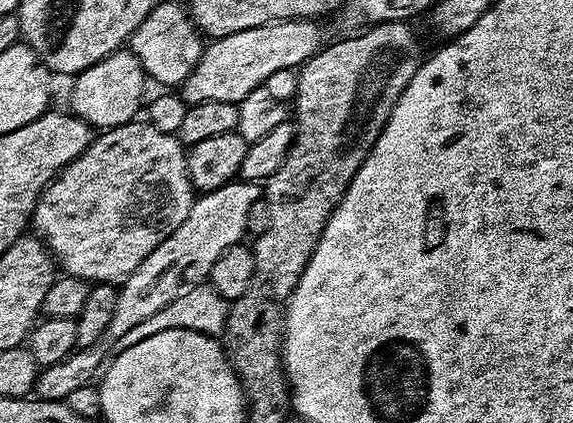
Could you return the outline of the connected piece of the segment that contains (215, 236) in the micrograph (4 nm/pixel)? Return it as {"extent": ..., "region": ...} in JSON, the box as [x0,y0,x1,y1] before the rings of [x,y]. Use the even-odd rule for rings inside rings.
{"extent":[36,179,263,401],"region":[[[242,179],[233,180],[227,185],[220,186],[219,189],[200,194],[194,200],[191,209],[188,210],[187,217],[183,219],[183,224],[179,225],[174,233],[171,233],[169,237],[157,245],[151,254],[148,254],[128,278],[125,279],[125,282],[120,284],[114,314],[111,316],[107,329],[104,330],[103,337],[86,347],[77,347],[65,359],[59,360],[57,364],[46,366],[37,376],[36,398],[59,399],[63,401],[75,389],[90,386],[94,382],[95,376],[102,370],[108,355],[116,348],[115,343],[117,341],[118,343],[122,342],[128,330],[147,320],[152,314],[157,313],[159,309],[165,308],[171,300],[177,298],[183,285],[181,283],[185,281],[187,281],[186,283],[197,283],[208,278],[211,269],[215,265],[215,261],[222,256],[223,252],[236,246],[242,240],[240,238],[246,234],[248,210],[251,209],[253,204],[260,202],[262,197],[263,187],[260,182]]]}

